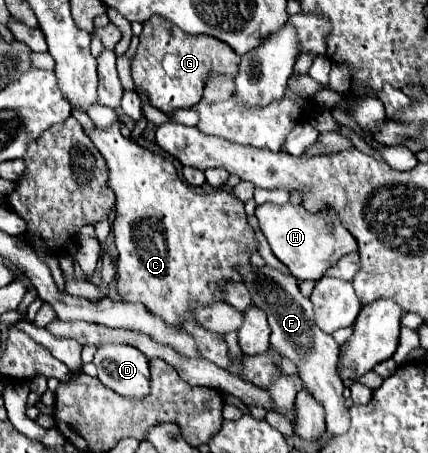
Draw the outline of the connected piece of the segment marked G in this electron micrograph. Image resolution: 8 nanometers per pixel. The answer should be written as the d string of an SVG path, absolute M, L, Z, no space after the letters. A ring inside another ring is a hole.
M149 18L143 24L143 32L139 36L137 52L131 60L131 76L135 86L143 88L149 94L149 100L155 108L171 114L181 108L193 108L201 96L205 78L211 74L225 74L235 76L239 70L241 56L225 46L225 42L213 36L187 36L177 26L163 18ZM167 58L167 72L163 68L163 60Z

